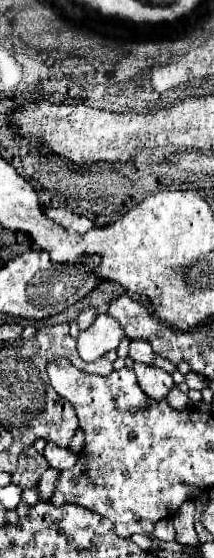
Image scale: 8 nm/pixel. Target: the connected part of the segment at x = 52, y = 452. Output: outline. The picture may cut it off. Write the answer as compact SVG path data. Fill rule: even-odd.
M47 444L45 450L43 450L43 456L47 458L49 466L55 468L55 470L65 470L65 468L71 468L77 460L77 456L69 450L69 448L61 448L61 446L55 446L55 444Z

